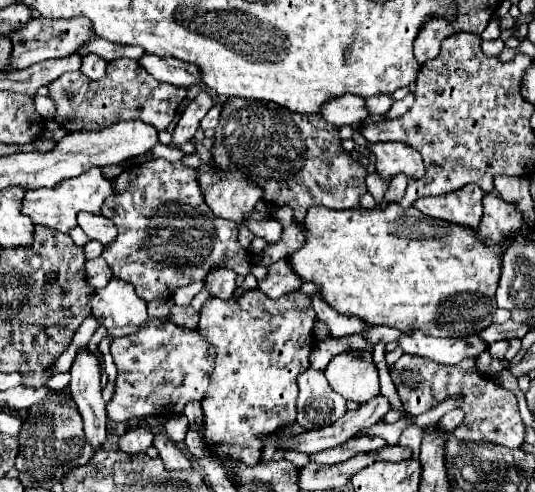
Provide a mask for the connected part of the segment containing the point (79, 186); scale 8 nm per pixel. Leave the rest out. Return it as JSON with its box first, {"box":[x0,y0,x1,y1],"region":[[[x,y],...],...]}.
{"box":[22,168,114,232],"region":[[[90,168],[88,172],[82,172],[76,178],[64,180],[56,184],[54,188],[40,188],[40,190],[28,190],[22,202],[22,214],[30,216],[34,224],[42,224],[46,228],[54,228],[58,232],[70,232],[76,228],[76,216],[78,212],[90,212],[90,214],[102,214],[102,202],[114,194],[114,182],[112,178],[104,176],[100,168]]]}

